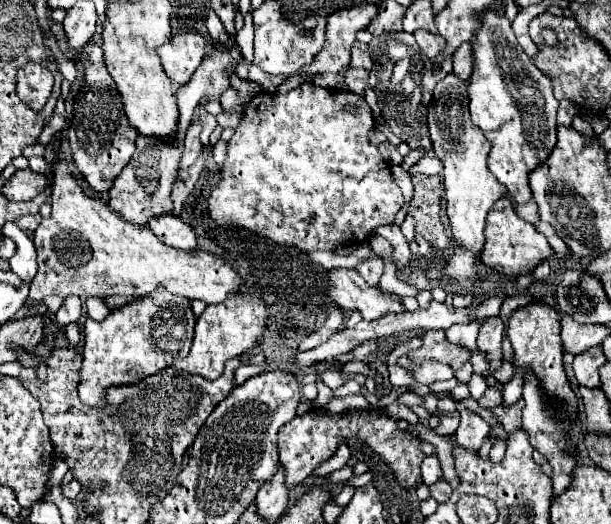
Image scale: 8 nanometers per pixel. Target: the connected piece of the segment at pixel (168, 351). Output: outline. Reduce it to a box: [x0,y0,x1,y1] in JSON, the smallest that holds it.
[79,287,195,407]

